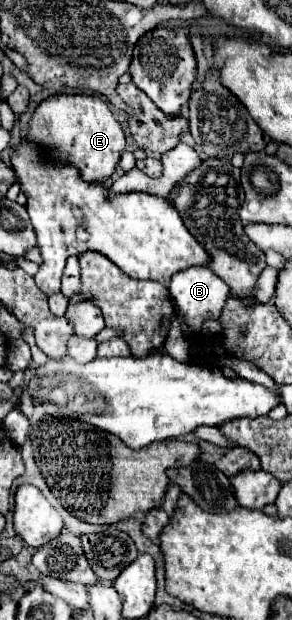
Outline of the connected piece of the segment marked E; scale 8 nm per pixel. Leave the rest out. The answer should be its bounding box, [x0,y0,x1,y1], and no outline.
[26,94,126,184]

